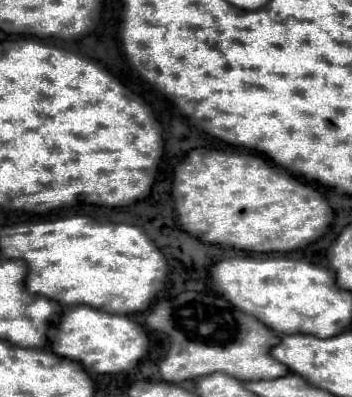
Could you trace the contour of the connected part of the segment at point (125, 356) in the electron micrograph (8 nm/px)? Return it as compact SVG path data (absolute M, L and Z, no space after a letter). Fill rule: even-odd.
M87 305L67 307L59 319L59 329L51 329L49 337L57 355L79 361L91 375L129 371L137 367L151 349L149 335L137 321L127 315L115 315Z

